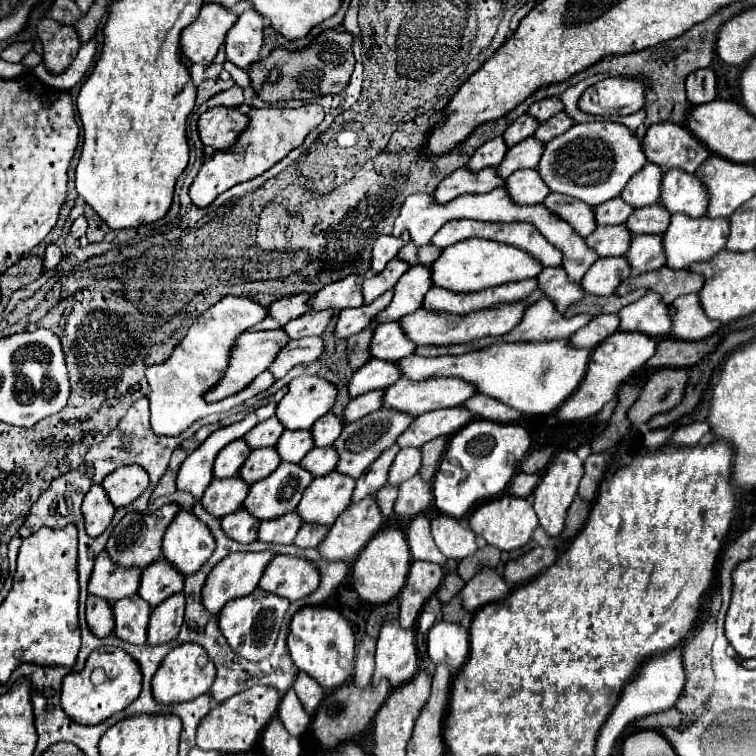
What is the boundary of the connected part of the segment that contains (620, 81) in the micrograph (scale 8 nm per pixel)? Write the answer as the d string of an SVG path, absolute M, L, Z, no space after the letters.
M632 77L604 79L594 83L582 93L578 109L582 113L606 119L616 115L630 115L644 107L644 89L646 85L640 79Z

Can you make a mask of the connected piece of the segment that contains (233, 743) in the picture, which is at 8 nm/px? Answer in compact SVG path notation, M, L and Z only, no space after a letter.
M260 685L230 697L224 705L216 705L216 709L212 709L212 713L208 713L204 721L200 721L200 729L196 735L196 747L204 751L220 751L224 755L246 753L254 749L264 727L276 717L280 701L282 701L282 693L278 693L272 687L260 687Z

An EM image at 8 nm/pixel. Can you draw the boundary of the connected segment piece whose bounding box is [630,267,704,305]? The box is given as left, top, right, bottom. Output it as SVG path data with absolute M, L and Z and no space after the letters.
M660 267L656 271L652 271L650 275L640 275L630 279L630 283L634 285L634 289L638 287L646 287L652 293L658 293L662 301L666 301L668 305L680 297L680 295L688 295L688 293L698 293L702 283L702 277L696 273L688 273L688 271L674 271L668 267Z

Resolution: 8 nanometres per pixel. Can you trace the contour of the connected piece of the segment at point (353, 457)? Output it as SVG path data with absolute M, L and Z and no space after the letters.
M378 409L370 413L368 417L362 417L360 421L344 425L340 437L334 441L334 449L338 453L338 465L336 471L342 475L348 475L352 479L358 479L378 457L382 451L386 451L390 445L394 445L396 437L414 421L414 417L408 417L406 413L388 413L388 409Z

